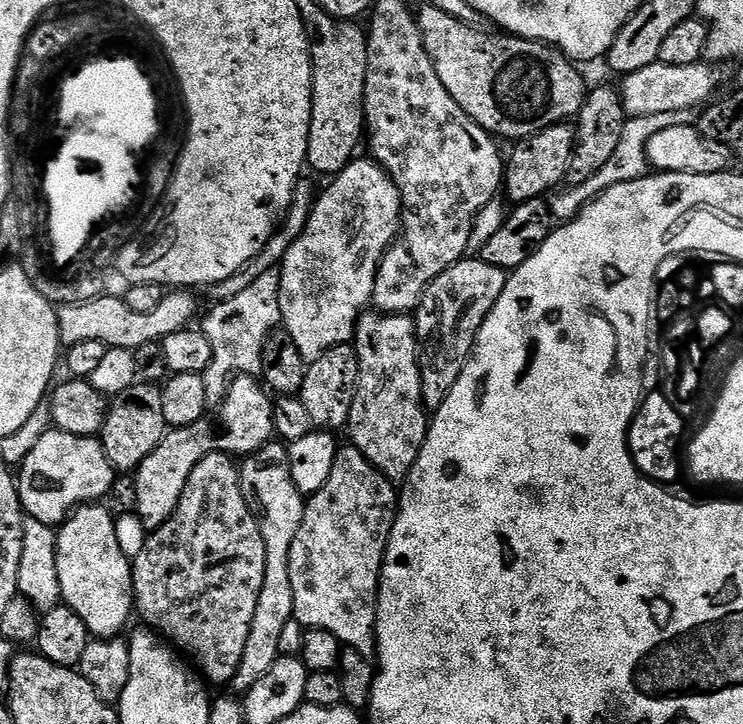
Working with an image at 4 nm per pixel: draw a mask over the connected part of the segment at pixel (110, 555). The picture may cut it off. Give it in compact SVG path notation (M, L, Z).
M99 503L76 509L56 532L58 582L63 603L86 622L89 633L96 638L116 638L134 616L132 565L124 557L116 524Z

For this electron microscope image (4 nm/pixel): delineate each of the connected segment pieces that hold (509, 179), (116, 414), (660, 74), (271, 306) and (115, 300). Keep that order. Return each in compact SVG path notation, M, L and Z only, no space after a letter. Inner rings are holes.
M571 123L555 124L533 136L519 141L506 160L503 195L512 199L513 205L525 204L528 200L541 199L545 194L561 187L570 174L570 158L574 158L576 130ZM549 191L549 192L548 192ZM548 192L548 193L544 193Z
M137 382L130 390L111 401L108 417L98 439L117 473L135 473L145 458L164 441L164 435L170 430L162 414L163 398L160 391L155 383Z
M657 62L627 73L622 83L625 113L632 118L668 118L671 112L688 112L691 108L699 109L707 105L717 95L716 72L711 67L715 68L708 62L690 66L670 66Z
M275 267L260 272L245 288L240 288L229 300L216 304L202 323L202 331L210 338L214 358L202 373L206 382L209 405L224 403L230 381L241 376L259 377L262 373L262 350L270 333L281 327L280 274Z
M172 290L150 314L137 314L126 306L119 295L105 294L90 302L61 304L56 308L61 345L71 346L82 342L100 342L108 348L138 349L146 343L162 342L170 334L189 327L196 316L196 300L191 291Z

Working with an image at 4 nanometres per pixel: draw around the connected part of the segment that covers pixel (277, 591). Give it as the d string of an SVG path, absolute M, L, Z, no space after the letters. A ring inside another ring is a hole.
M283 443L263 444L257 452L243 457L239 470L242 494L259 517L262 542L266 542L266 578L262 578L262 594L258 594L258 607L254 610L250 638L246 640L246 654L242 654L238 674L230 685L231 691L247 694L254 682L258 682L258 678L262 678L262 674L266 674L266 670L270 670L270 666L274 666L274 662L280 657L278 642L282 639L282 630L285 629L286 622L294 618L294 586L290 586L290 546L294 546L294 538L298 538L306 498L294 486L294 478L290 476L288 449Z

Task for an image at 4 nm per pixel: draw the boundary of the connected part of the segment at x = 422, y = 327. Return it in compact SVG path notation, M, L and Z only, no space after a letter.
M465 258L450 266L450 270L442 270L442 274L438 274L438 278L434 278L422 294L422 302L415 310L414 319L420 347L425 409L440 408L442 402L450 398L450 390L454 390L458 374L462 374L466 362L472 357L478 330L482 330L482 322L486 322L490 310L494 310L498 298L502 298L508 278L509 273L503 268L490 266L490 262L479 258Z

